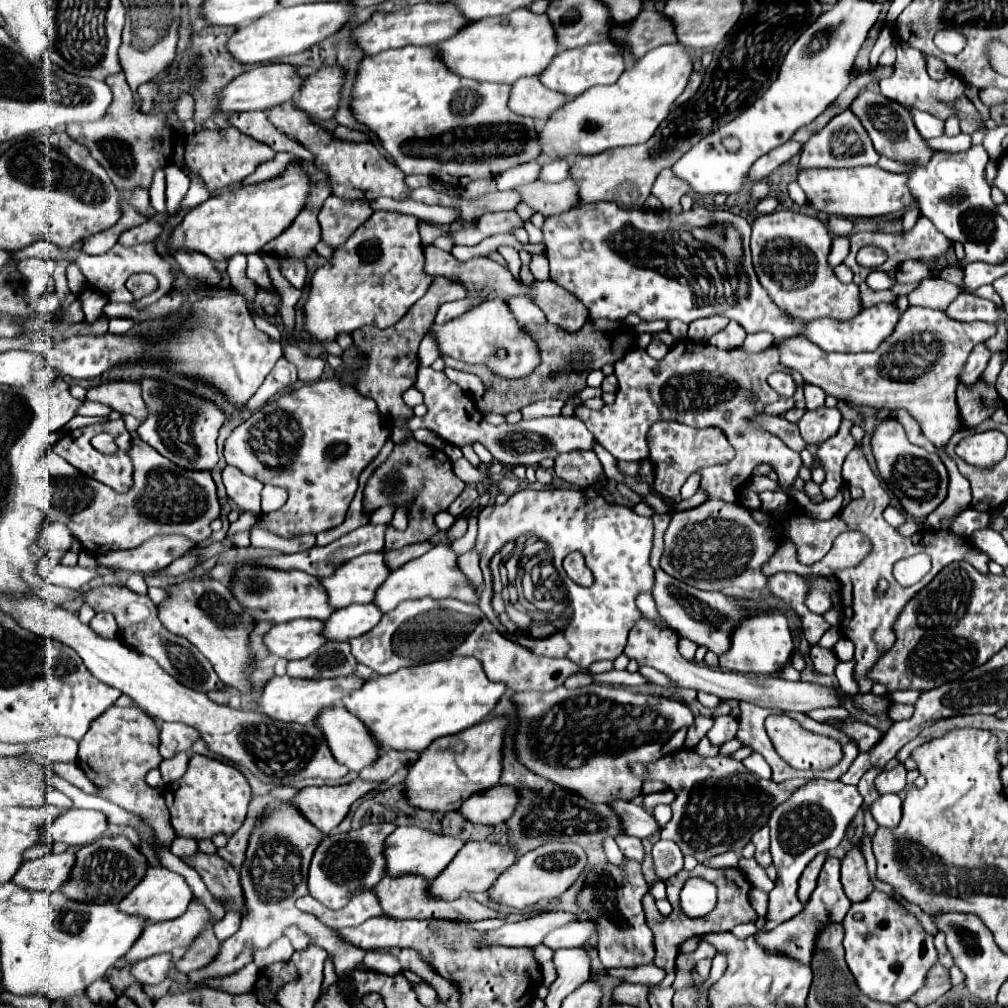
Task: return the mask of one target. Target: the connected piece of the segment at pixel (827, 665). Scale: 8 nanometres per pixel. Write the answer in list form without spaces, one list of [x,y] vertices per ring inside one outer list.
[[[812,645],[810,659],[812,659],[812,663],[814,663],[814,667],[816,667],[818,673],[822,673],[822,675],[834,675],[834,669],[838,665],[838,657],[834,655],[834,651],[822,649],[818,645]]]

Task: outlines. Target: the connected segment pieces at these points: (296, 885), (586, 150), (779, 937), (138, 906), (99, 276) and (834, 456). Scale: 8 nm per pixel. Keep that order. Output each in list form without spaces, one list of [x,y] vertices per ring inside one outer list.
[[[290,801],[274,803],[270,817],[260,821],[254,827],[250,845],[246,851],[246,861],[240,869],[240,885],[242,885],[242,891],[246,897],[246,913],[242,915],[240,929],[236,935],[232,935],[230,939],[226,939],[220,945],[220,953],[208,967],[188,973],[192,983],[200,983],[206,979],[224,977],[224,975],[232,975],[232,973],[240,971],[244,965],[252,963],[254,949],[268,947],[272,941],[280,939],[290,925],[296,925],[302,933],[306,933],[310,937],[312,945],[326,949],[328,957],[334,963],[334,971],[336,971],[338,979],[342,979],[346,983],[344,987],[348,991],[350,1001],[356,999],[356,985],[354,985],[354,981],[350,981],[350,969],[356,969],[362,963],[366,953],[360,947],[354,947],[352,943],[342,939],[342,935],[336,929],[326,927],[314,915],[306,915],[306,913],[298,911],[294,905],[294,901],[298,897],[308,895],[308,885],[306,885],[308,867],[310,867],[310,859],[314,855],[314,849],[318,847],[320,841],[322,841],[322,833],[318,833],[318,829],[312,823],[308,823],[294,809],[294,805]]]
[[[680,43],[662,45],[658,49],[652,49],[632,69],[626,69],[614,85],[592,87],[592,89],[584,91],[582,95],[570,99],[568,103],[564,103],[558,111],[554,111],[550,115],[550,119],[544,123],[544,127],[540,129],[540,143],[550,145],[558,155],[570,155],[574,151],[574,147],[580,147],[580,153],[584,153],[584,155],[594,155],[594,153],[602,153],[612,147],[646,143],[654,135],[658,125],[668,117],[672,103],[688,85],[692,71],[694,71],[692,55]]]
[[[828,857],[820,877],[818,877],[818,885],[814,889],[814,893],[810,895],[810,901],[804,905],[804,909],[790,921],[778,925],[776,929],[768,931],[768,933],[756,933],[756,939],[762,943],[762,947],[766,947],[770,953],[784,953],[788,957],[798,959],[800,963],[810,963],[810,957],[814,953],[814,941],[818,937],[818,929],[822,929],[822,925],[830,925],[830,923],[840,923],[846,915],[846,911],[850,909],[850,899],[844,895],[842,883],[840,883],[840,859],[836,857]]]
[[[148,867],[146,877],[132,889],[132,893],[124,897],[124,901],[120,903],[120,909],[130,915],[142,915],[144,919],[174,919],[188,909],[188,903],[192,899],[194,895],[184,877],[164,867]]]
[[[116,243],[110,251],[102,253],[102,255],[88,255],[84,253],[80,247],[72,247],[64,253],[64,259],[70,261],[70,263],[76,263],[80,267],[80,271],[84,273],[88,285],[92,285],[94,289],[98,289],[100,293],[104,293],[110,301],[132,301],[132,293],[126,289],[126,281],[130,275],[134,273],[150,273],[158,279],[158,289],[146,297],[142,297],[138,301],[138,307],[144,307],[144,305],[150,305],[154,301],[158,301],[164,293],[168,293],[172,287],[174,287],[174,279],[176,275],[170,271],[170,263],[156,251],[156,245],[154,243],[138,243],[138,245],[122,245],[122,243]]]
[[[844,419],[838,429],[838,435],[830,437],[828,441],[824,441],[818,447],[818,459],[822,461],[822,467],[826,471],[826,481],[822,483],[822,497],[824,499],[832,499],[842,487],[842,477],[840,477],[842,463],[844,463],[846,455],[856,445],[856,441],[850,435],[850,427],[852,427],[852,421]]]

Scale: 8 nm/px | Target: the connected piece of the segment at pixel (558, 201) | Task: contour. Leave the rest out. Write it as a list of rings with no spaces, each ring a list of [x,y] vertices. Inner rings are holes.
[[[566,179],[562,183],[534,181],[534,183],[518,187],[518,193],[522,195],[522,201],[526,205],[534,207],[538,213],[546,217],[566,213],[580,205],[578,185],[572,179]]]

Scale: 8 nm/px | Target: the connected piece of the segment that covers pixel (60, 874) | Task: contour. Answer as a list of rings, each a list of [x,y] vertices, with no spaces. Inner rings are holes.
[[[48,853],[44,859],[34,859],[22,863],[14,875],[14,883],[22,889],[38,891],[58,891],[68,879],[70,869],[74,867],[74,853]]]

